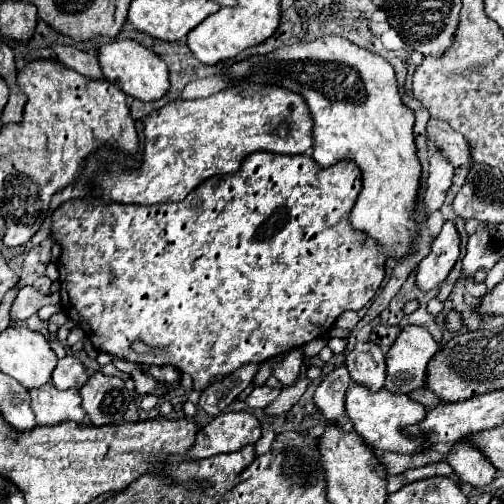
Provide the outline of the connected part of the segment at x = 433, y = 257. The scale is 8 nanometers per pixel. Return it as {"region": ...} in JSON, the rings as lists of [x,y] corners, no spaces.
{"region":[[[445,222],[433,242],[431,254],[417,268],[417,288],[431,290],[445,282],[459,258],[459,234],[453,222]]]}

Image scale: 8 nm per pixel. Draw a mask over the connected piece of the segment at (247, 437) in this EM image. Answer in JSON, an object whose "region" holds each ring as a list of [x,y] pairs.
{"region":[[[225,412],[213,418],[199,430],[195,446],[187,452],[189,458],[209,458],[215,454],[237,452],[243,446],[255,444],[261,438],[261,422],[251,412]]]}

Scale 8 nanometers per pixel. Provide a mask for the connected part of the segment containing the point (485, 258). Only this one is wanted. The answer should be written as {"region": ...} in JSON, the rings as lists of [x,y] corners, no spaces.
{"region":[[[479,228],[479,232],[473,232],[467,242],[467,254],[463,258],[463,272],[473,276],[475,270],[491,270],[501,256],[501,252],[487,250],[487,244],[491,242],[491,236],[487,236],[485,228]]]}

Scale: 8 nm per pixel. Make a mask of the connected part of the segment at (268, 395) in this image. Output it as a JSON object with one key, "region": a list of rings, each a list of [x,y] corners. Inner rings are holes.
{"region":[[[257,386],[245,400],[245,404],[249,408],[267,408],[277,396],[279,396],[279,388],[269,388],[269,386]]]}

